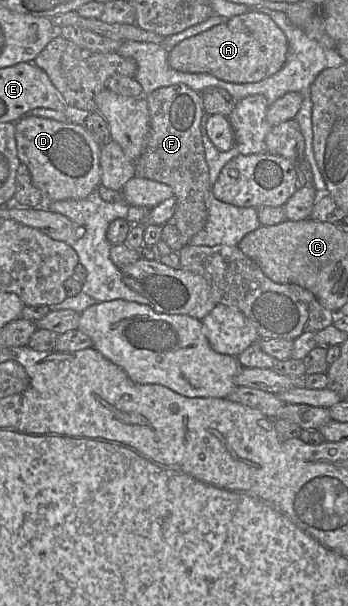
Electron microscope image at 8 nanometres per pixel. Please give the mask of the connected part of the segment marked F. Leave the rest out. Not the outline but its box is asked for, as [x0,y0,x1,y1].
[134,84,211,246]

